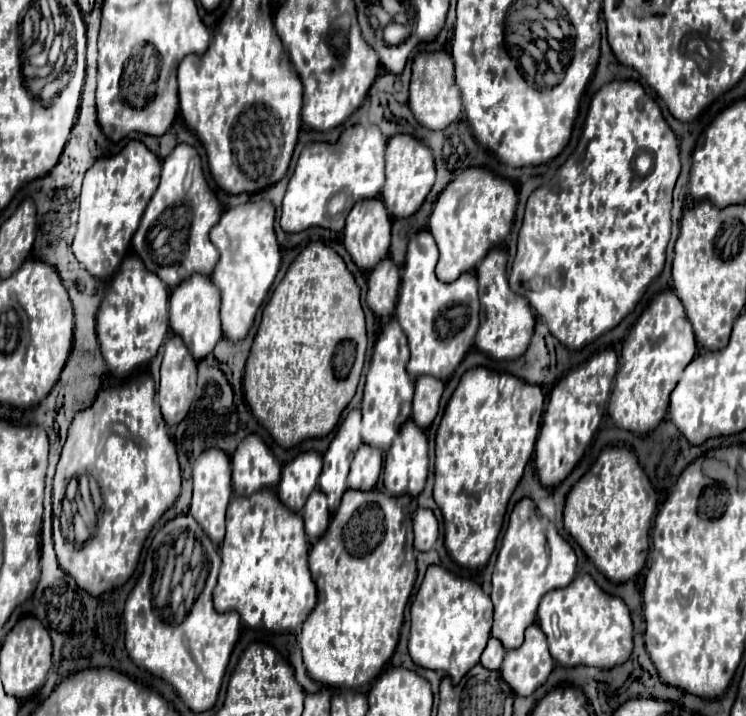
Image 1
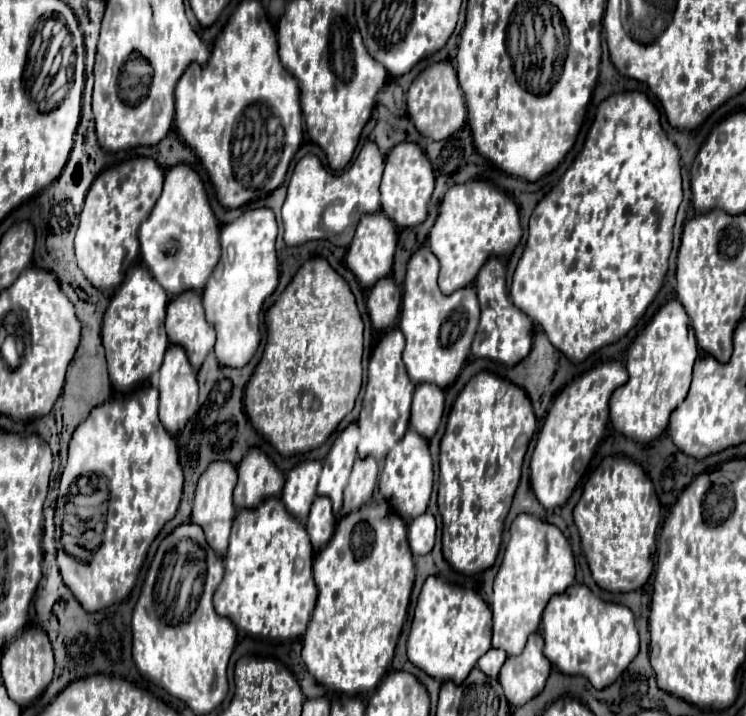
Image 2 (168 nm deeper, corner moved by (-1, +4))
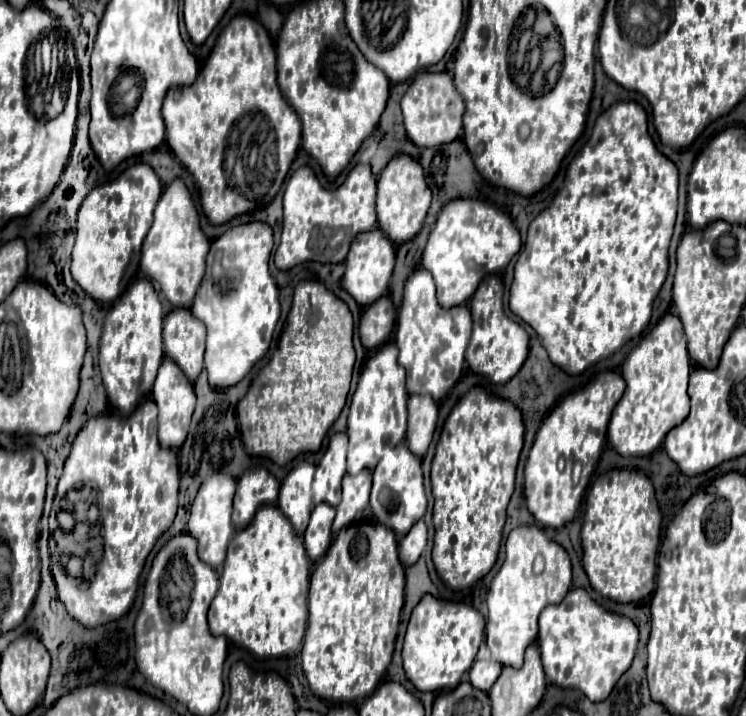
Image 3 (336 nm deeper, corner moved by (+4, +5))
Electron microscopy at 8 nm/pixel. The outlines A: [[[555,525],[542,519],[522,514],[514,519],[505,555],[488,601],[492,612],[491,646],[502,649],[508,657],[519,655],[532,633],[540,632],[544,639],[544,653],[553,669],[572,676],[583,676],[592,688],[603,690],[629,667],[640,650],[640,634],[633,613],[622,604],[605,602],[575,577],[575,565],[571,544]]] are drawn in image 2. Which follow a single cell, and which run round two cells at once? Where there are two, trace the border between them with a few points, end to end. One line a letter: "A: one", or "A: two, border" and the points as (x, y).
A: two, border (577, 580), (563, 592), (556, 594), (544, 607), (541, 613), (539, 630)

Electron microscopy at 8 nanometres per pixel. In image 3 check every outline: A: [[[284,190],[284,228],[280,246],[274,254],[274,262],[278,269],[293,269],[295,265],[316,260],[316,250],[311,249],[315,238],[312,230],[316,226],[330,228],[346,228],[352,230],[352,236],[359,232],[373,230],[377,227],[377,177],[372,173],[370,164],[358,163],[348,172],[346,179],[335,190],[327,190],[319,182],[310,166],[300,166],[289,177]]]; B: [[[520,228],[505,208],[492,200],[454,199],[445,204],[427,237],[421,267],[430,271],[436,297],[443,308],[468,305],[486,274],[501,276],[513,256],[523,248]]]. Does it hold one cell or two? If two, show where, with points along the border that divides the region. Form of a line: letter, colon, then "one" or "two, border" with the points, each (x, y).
A: one
B: one

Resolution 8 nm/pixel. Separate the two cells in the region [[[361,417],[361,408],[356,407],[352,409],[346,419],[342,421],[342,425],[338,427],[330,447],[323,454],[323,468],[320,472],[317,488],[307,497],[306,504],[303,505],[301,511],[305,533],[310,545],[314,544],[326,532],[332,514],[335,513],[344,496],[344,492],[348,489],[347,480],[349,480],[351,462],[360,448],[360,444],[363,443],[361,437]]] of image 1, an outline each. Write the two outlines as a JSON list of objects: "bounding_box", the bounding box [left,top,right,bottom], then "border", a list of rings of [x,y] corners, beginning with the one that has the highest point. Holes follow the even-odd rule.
[{"bounding_box":[317,408,363,513],"border":[[[361,408],[352,409],[338,427],[330,447],[323,454],[323,468],[317,488],[326,494],[329,511],[335,513],[348,489],[351,462],[363,443],[361,437]]]},{"bounding_box":[301,488,331,545],"border":[[[319,488],[314,489],[307,497],[306,504],[303,505],[301,511],[305,533],[310,545],[326,532],[331,516],[326,494]]]}]

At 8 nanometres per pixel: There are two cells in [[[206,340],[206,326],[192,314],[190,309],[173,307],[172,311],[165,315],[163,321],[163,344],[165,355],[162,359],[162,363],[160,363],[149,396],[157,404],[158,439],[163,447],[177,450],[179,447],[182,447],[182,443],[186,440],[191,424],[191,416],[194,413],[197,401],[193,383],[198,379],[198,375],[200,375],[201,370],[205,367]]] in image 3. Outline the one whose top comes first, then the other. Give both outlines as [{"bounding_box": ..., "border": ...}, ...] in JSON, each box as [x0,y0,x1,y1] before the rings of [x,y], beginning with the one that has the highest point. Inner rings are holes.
[{"bounding_box":[163,307,206,383],"border":[[[173,307],[163,321],[163,344],[165,356],[174,360],[187,379],[194,383],[205,367],[206,326],[188,308]]]},{"bounding_box":[149,355,197,450],"border":[[[164,355],[149,396],[157,404],[158,439],[163,447],[175,450],[186,440],[197,397],[193,383],[187,379],[178,364]]]}]

